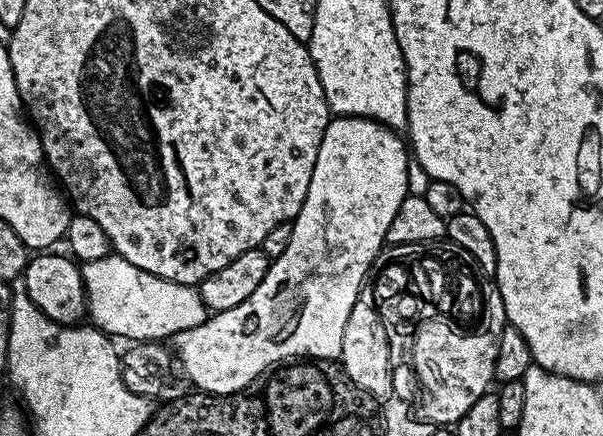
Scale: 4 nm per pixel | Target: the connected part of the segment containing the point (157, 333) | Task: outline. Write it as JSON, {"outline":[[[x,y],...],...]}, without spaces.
{"outline":[[[114,254],[98,259],[80,267],[83,285],[86,288],[88,317],[103,332],[127,339],[127,342],[159,342],[170,339],[181,330],[192,329],[205,322],[209,315],[208,308],[194,287],[167,279],[157,278],[140,267],[133,266],[123,256]]]}

